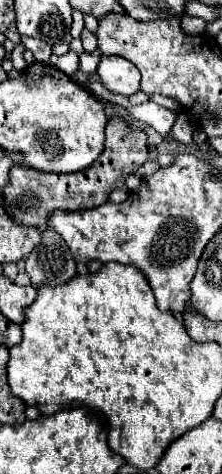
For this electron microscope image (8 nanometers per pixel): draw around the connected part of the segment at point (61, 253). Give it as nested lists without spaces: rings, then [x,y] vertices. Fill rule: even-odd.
[[[43,231],[39,245],[25,261],[25,271],[31,279],[31,285],[37,289],[41,285],[63,285],[73,279],[75,261],[69,253],[69,247],[57,231]]]

